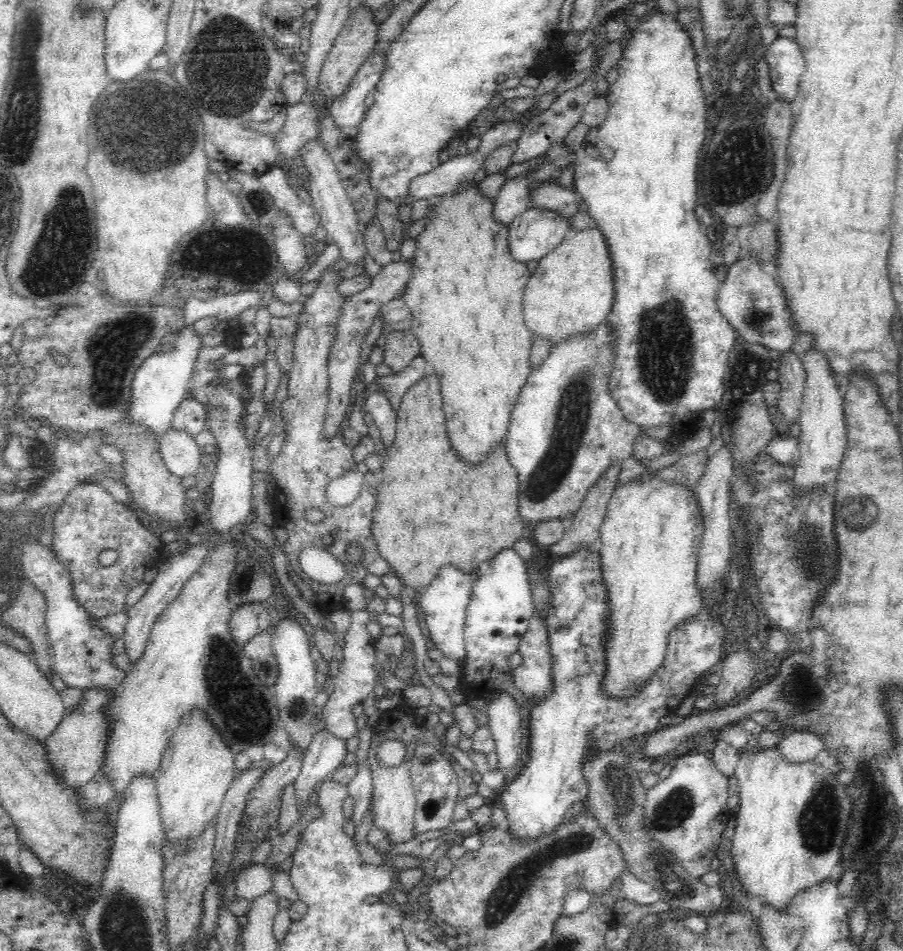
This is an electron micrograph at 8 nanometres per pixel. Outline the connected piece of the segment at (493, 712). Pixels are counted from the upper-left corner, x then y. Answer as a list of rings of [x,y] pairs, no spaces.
[[[500,692],[488,706],[487,714],[489,727],[495,752],[497,755],[498,771],[511,772],[516,770],[526,752],[526,738],[521,726],[520,712],[516,702],[506,692]]]

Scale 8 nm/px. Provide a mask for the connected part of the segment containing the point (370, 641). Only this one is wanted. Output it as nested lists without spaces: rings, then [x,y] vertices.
[[[358,609],[351,611],[351,623],[347,631],[343,634],[344,656],[342,656],[342,664],[338,665],[340,674],[334,679],[336,688],[330,694],[328,704],[321,708],[321,714],[323,714],[325,721],[325,729],[331,734],[334,734],[342,742],[346,742],[356,733],[357,720],[355,720],[352,713],[353,706],[364,701],[373,693],[377,681],[376,674],[373,670],[376,658],[374,652],[376,649],[376,639],[370,636],[368,629],[366,629],[368,621],[370,621],[370,617],[366,610]]]

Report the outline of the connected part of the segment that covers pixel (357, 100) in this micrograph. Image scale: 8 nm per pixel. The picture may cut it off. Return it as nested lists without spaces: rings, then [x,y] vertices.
[[[376,51],[370,53],[367,61],[360,67],[356,76],[352,78],[348,88],[328,106],[328,114],[332,117],[334,125],[342,131],[342,135],[346,135],[347,137],[347,134],[352,129],[356,129],[360,122],[362,122],[367,110],[367,106],[364,104],[366,102],[366,96],[368,96],[370,91],[374,91],[374,86],[376,86],[382,72],[384,72],[384,58],[384,53],[376,53]]]

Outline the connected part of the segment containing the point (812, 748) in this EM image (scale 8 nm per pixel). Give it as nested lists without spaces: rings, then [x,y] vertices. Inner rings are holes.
[[[793,732],[785,734],[775,748],[788,763],[802,764],[812,761],[817,752],[824,750],[824,741],[812,732]]]

